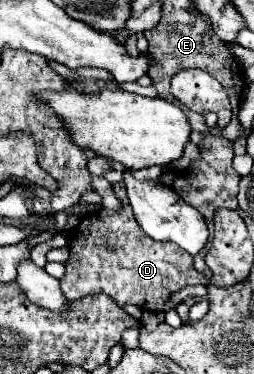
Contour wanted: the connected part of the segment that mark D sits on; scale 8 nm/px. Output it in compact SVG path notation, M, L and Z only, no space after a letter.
M113 184L113 188L117 190L117 196L121 196L121 202L125 202L125 208L121 212L105 212L105 208L101 208L95 214L87 214L69 236L71 256L65 262L67 274L61 280L65 296L69 296L69 300L79 300L89 294L105 292L113 296L119 306L135 304L141 310L159 312L169 296L183 286L209 286L211 282L193 268L191 254L185 254L177 244L157 242L141 232L141 226L127 206L123 184Z

